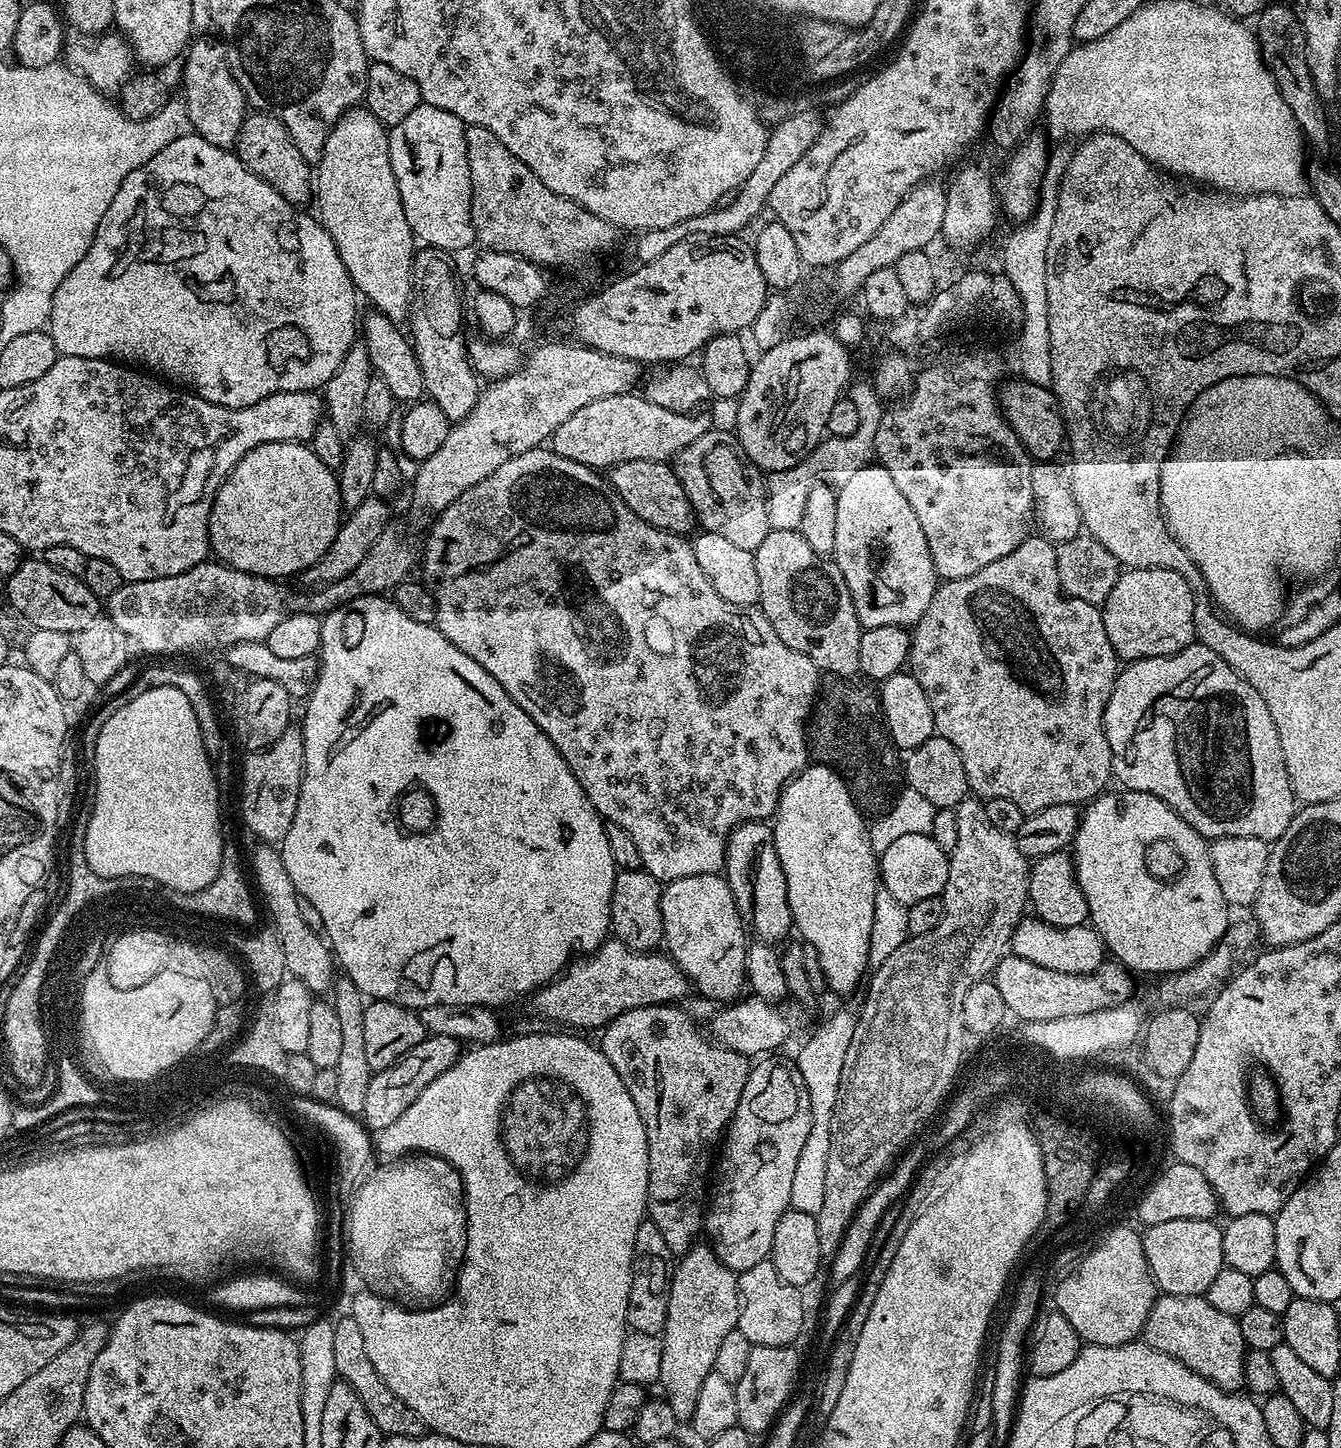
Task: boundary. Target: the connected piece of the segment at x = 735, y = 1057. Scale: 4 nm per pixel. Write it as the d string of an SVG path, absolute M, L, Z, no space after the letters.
M671 1004L642 1006L618 1014L602 1029L599 1048L610 1058L610 1066L618 1070L618 1078L626 1082L638 1114L646 1126L648 1139L648 1211L647 1219L658 1226L666 1246L673 1254L683 1254L692 1247L696 1236L701 1235L706 1224L706 1197L709 1195L708 1163L712 1151L717 1151L722 1133L732 1122L732 1115L738 1110L742 1090L748 1081L749 1057L723 1048L715 1039L700 1033L700 1028L680 1009Z

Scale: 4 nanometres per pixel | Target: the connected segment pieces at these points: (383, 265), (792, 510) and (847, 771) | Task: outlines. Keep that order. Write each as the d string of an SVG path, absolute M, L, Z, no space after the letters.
M357 106L344 112L331 128L323 156L316 165L314 198L318 202L318 218L334 239L339 257L357 291L363 297L365 295L377 311L402 324L409 317L414 299L416 239L406 221L397 179L390 165L388 133L387 127L367 107Z
M858 420L858 428L850 435L825 437L811 455L790 470L771 473L766 480L768 489L768 513L773 528L798 530L805 513L805 500L810 490L819 482L834 486L844 484L857 470L873 463L876 457L874 441L878 430L868 428L866 422Z
M825 675L818 685L816 703L806 724L806 735L811 759L832 768L844 779L852 800L861 812L883 814L892 807L902 784L902 756L884 725L877 689L867 679Z

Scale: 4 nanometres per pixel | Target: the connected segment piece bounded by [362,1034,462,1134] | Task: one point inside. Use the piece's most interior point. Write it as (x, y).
(388, 1097)

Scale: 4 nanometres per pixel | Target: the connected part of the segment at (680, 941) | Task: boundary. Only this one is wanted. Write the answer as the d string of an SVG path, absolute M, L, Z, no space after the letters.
M719 873L710 875L692 875L690 878L676 879L669 881L661 891L660 905L662 906L662 922L664 923L664 942L663 947L666 949L667 955L672 957L672 961L688 975L689 981L693 985L700 987L700 992L708 1000L724 1000L720 1002L732 1002L741 995L740 991L745 991L746 977L746 954L748 953L748 945L750 943L750 932L746 927L745 917L742 915L742 910L737 906L736 899L733 898L733 891L730 890L727 879Z

